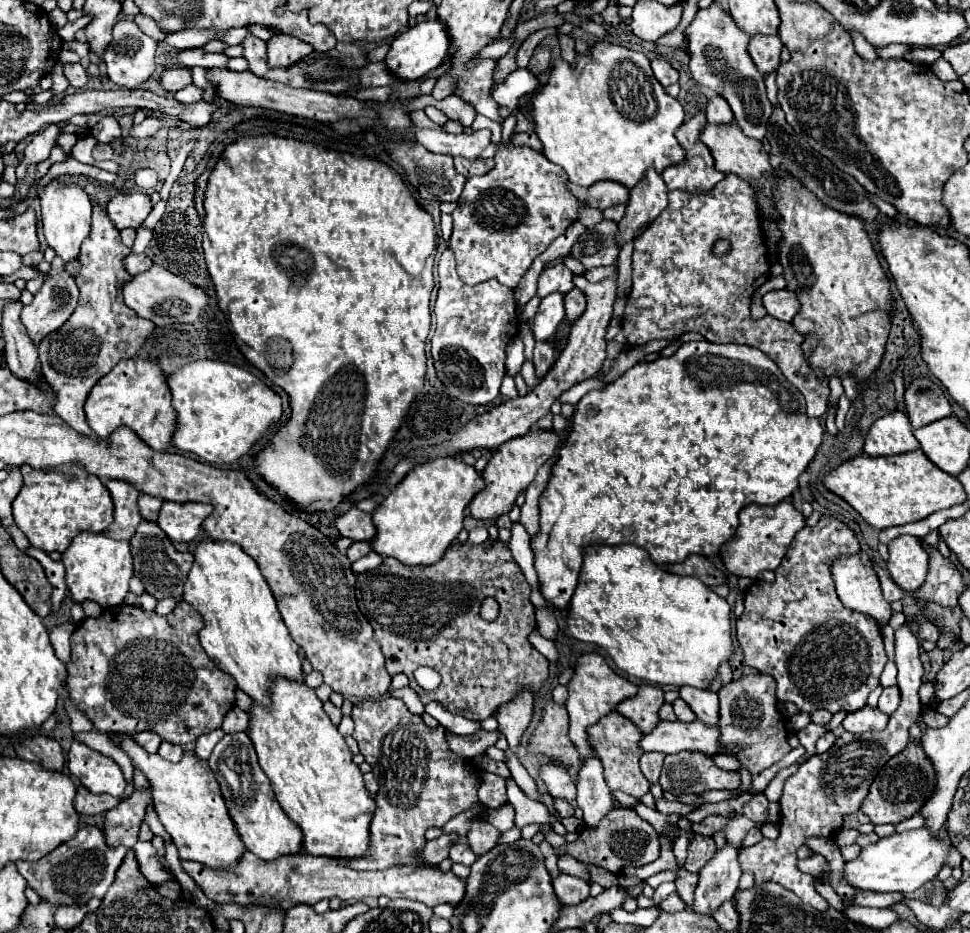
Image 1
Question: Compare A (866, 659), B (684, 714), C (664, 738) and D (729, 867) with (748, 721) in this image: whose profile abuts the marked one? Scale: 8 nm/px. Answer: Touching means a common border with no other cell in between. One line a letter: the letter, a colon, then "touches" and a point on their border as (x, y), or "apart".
A: touches (775, 684)
B: apart
C: touches (725, 743)
D: apart

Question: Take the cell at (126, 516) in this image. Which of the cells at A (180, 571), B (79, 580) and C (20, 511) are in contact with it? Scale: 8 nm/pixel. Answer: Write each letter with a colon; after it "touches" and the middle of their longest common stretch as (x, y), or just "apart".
A: touches (135, 530)
B: touches (115, 538)
C: touches (112, 504)

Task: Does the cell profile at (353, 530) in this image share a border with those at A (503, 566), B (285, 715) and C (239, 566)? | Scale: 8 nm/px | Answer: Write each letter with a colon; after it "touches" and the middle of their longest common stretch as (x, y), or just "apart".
A: apart
B: apart
C: apart

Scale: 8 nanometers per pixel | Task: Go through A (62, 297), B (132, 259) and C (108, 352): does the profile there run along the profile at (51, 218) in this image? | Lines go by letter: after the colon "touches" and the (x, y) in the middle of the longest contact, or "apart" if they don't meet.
A: touches (61, 258)
B: apart
C: touches (90, 228)

